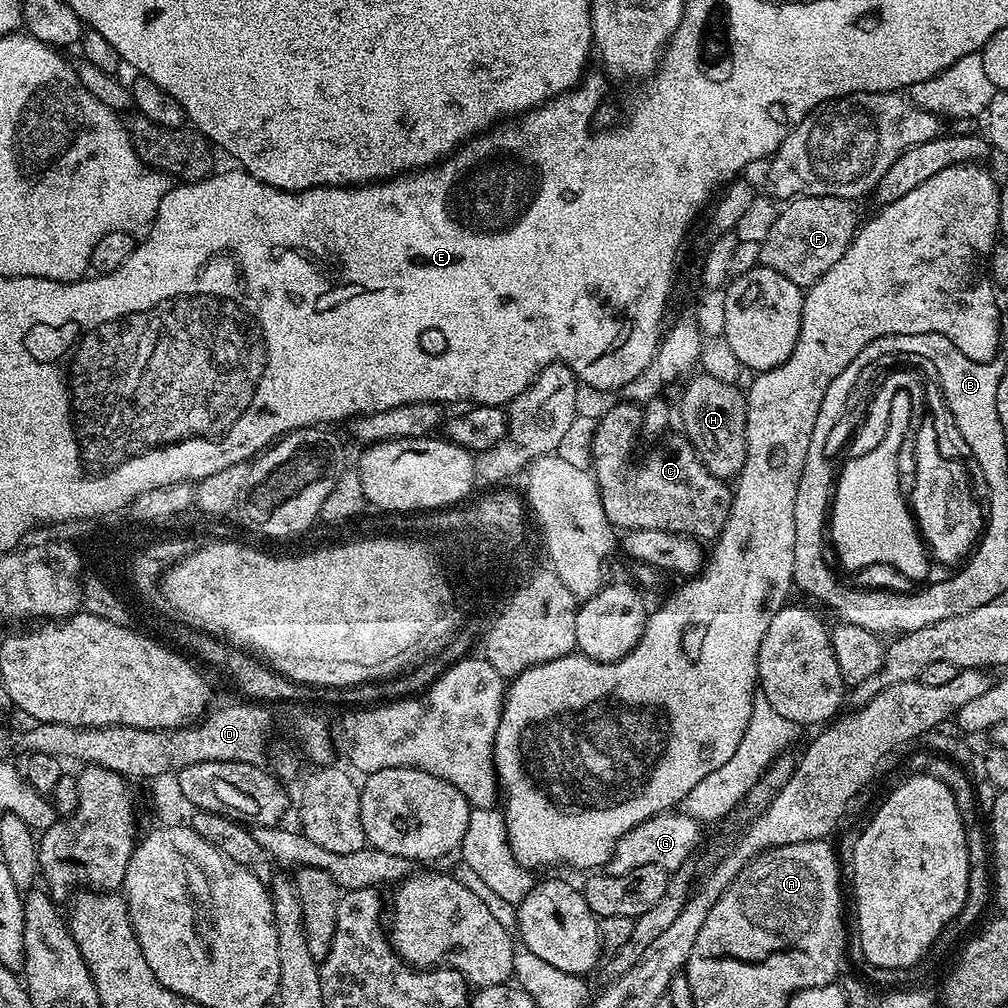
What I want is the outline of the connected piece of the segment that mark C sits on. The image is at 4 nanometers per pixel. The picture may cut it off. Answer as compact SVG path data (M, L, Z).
M616 402L612 409L596 421L590 472L600 489L602 510L606 518L616 530L666 530L683 536L695 536L701 542L715 541L730 514L733 489L729 481L718 479L710 474L710 470L706 470L706 466L702 466L694 446L683 434L672 436L665 444L650 449L640 465L632 464L632 447L636 444L636 436L641 435L641 413L642 408L638 403Z

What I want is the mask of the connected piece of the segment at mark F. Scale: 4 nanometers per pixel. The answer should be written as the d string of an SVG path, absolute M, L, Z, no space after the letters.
M798 196L794 200L787 201L781 207L784 209L773 218L768 233L760 240L760 264L769 267L770 270L776 270L803 290L811 288L852 245L852 239L858 231L856 207L858 207L857 201L833 196Z

